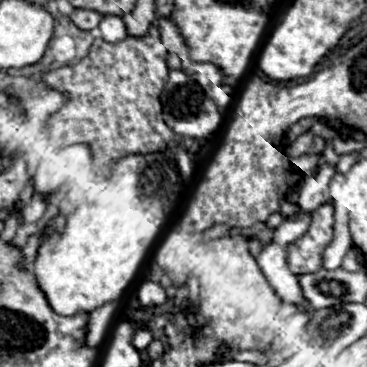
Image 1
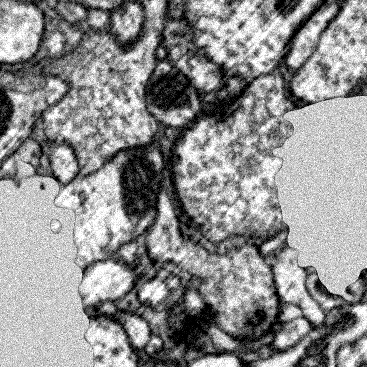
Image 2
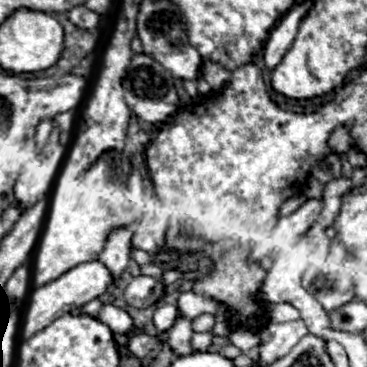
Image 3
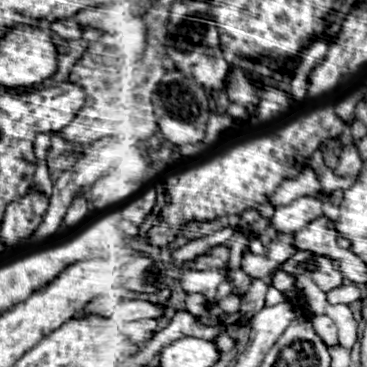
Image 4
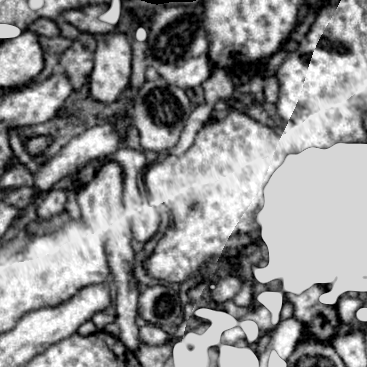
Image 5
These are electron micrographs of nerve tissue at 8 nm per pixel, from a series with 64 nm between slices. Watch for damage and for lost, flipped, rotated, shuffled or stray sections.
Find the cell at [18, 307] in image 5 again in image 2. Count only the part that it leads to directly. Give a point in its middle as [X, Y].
[81, 222]

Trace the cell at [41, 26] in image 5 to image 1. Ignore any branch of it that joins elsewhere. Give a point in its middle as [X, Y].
[86, 19]

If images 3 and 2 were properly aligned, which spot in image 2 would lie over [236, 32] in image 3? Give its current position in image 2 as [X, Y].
[256, 40]

